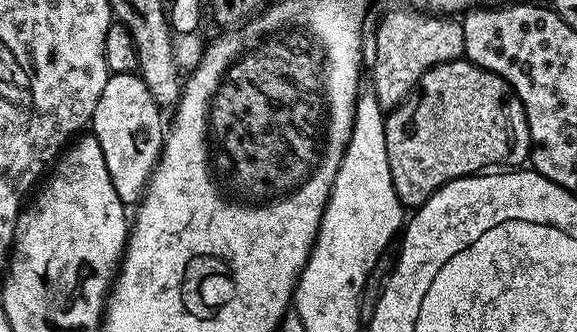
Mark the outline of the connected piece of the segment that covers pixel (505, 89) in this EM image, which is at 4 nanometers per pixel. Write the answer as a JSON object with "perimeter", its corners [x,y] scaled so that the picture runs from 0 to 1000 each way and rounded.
{"perimeter":[[[809,181],[775,187],[730,223],[719,280],[671,346],[666,407],[679,551],[702,627],[726,627],[775,548],[834,521],[841,506],[899,503],[922,440],[908,319],[880,247]]]}

